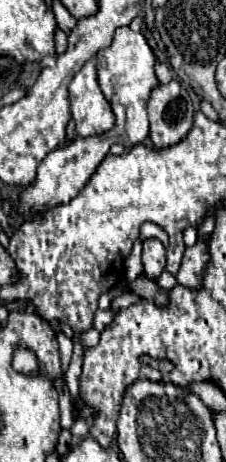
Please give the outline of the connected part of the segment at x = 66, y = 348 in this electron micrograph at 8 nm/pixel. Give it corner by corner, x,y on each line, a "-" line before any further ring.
60,335
58,343
60,343
60,355
62,355
62,373
66,373
72,357
72,339
68,339
66,335

